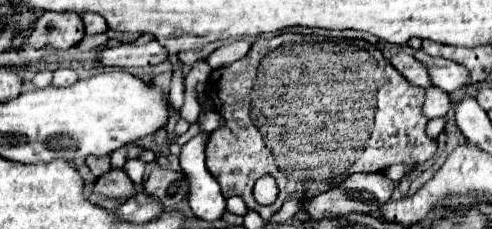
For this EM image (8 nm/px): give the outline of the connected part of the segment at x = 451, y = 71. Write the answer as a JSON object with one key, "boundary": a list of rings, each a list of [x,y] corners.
{"boundary":[[[416,51],[414,57],[428,69],[430,81],[436,87],[450,93],[452,89],[466,85],[466,69],[462,69],[462,65],[458,65],[454,61],[448,61],[444,57],[432,57],[424,51]]]}

